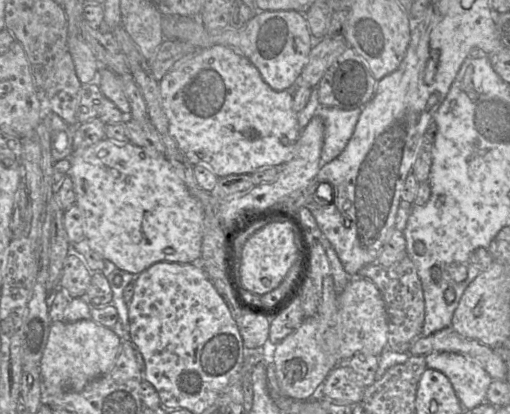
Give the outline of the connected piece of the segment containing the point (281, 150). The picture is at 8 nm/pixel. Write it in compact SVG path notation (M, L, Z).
M214 45L199 50L190 57L178 61L159 81L162 106L168 119L168 129L190 163L195 166L203 164L218 177L228 175L252 174L261 167L282 167L295 156L295 146L301 134L298 125L298 112L293 109L293 95L287 90L273 90L261 77L257 68L238 51L223 45Z

